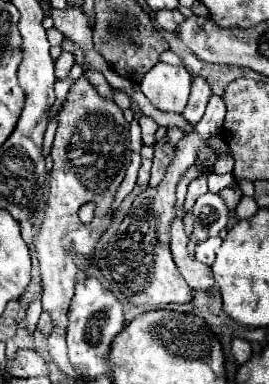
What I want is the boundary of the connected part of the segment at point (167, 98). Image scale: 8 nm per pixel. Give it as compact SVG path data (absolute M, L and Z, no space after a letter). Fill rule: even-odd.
M159 62L143 76L139 88L155 108L181 114L189 100L189 78L193 76L185 70L185 66L171 66Z

